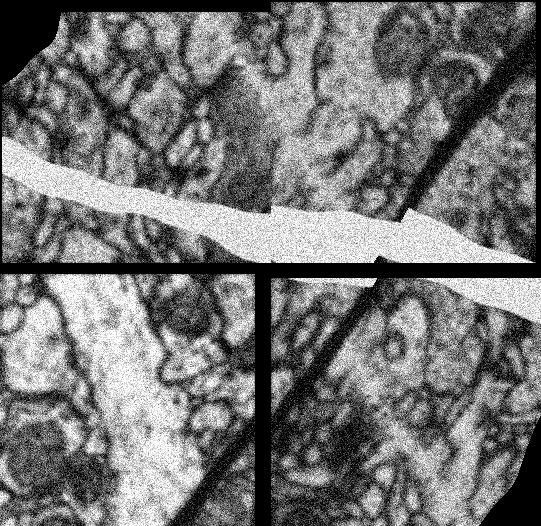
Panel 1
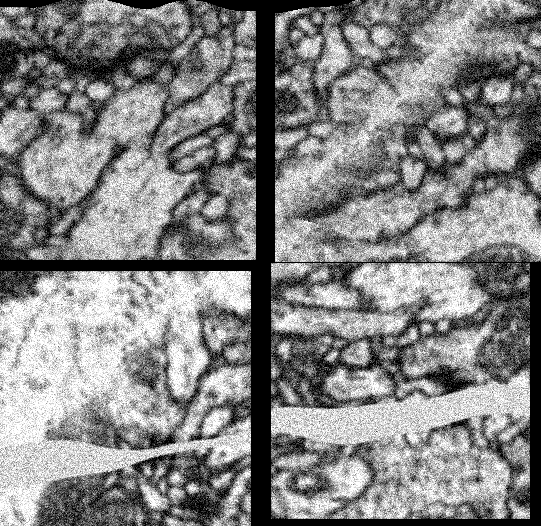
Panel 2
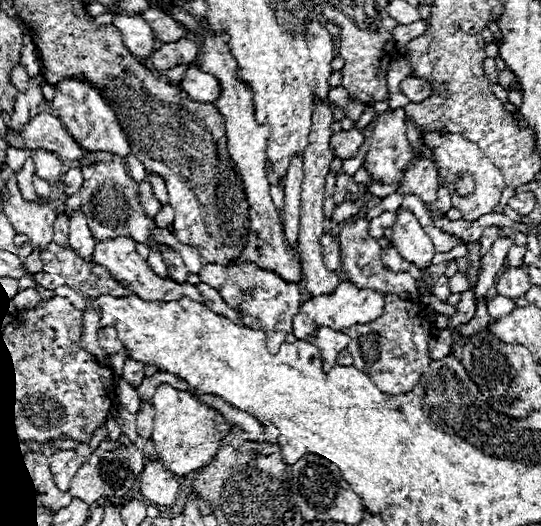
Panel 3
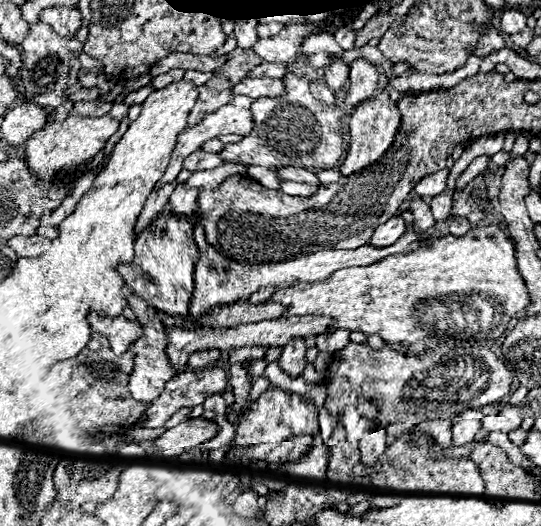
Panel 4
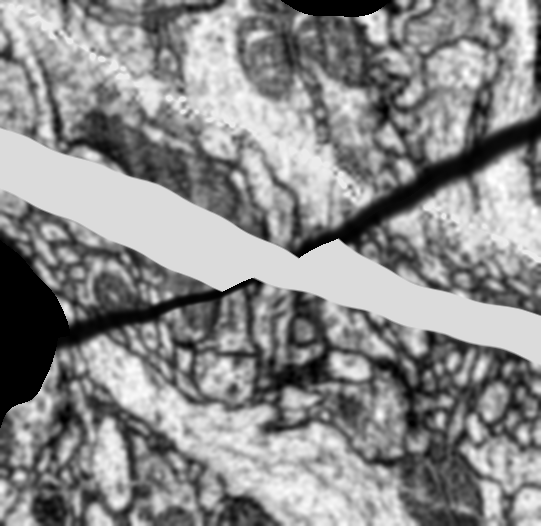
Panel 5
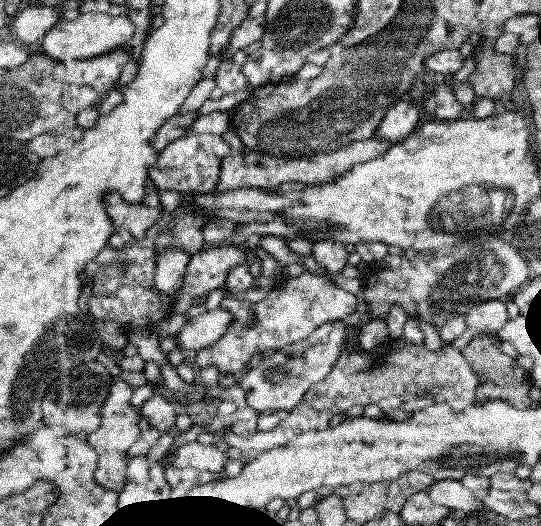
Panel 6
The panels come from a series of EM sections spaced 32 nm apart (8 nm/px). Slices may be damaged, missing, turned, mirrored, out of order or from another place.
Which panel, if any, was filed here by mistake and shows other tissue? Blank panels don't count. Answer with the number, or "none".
none

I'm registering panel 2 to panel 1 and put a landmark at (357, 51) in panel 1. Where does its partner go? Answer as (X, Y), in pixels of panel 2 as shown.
(463, 242)

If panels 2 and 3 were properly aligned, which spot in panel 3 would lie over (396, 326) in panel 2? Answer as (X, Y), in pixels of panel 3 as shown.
(327, 109)

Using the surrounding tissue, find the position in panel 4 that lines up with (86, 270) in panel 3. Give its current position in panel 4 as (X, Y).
(226, 87)

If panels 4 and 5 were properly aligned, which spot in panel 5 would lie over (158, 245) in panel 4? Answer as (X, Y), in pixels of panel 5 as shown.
(209, 379)

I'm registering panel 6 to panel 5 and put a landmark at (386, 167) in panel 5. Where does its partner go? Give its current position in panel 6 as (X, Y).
(374, 309)

